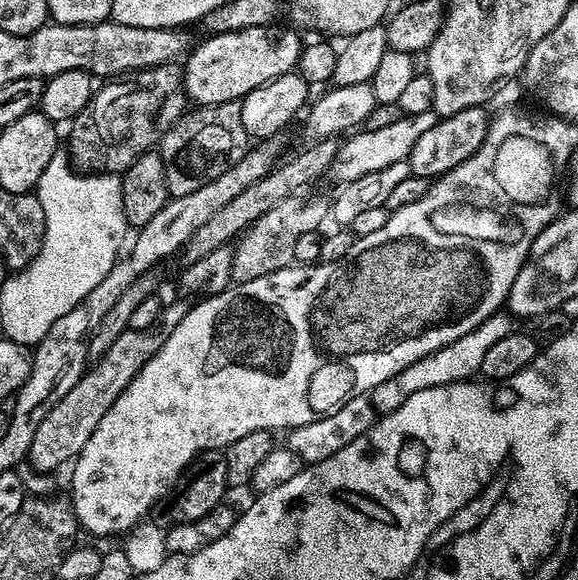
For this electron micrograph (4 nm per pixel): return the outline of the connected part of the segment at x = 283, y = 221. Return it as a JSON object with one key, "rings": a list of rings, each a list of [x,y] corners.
{"rings":[[[291,198],[272,206],[268,214],[260,214],[252,227],[247,228],[233,245],[231,281],[243,284],[252,282],[252,278],[264,278],[264,274],[272,274],[281,268],[289,268],[295,263],[294,253],[299,237],[309,231],[319,231],[322,219],[327,219],[328,212],[318,204],[297,204]]]}

